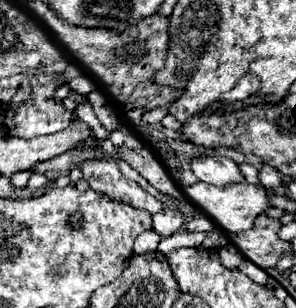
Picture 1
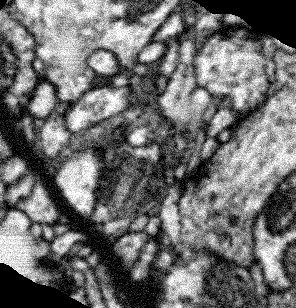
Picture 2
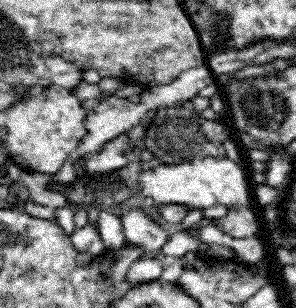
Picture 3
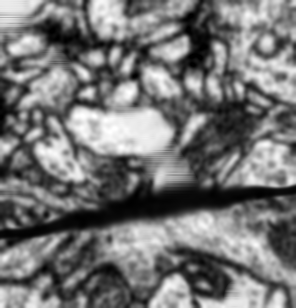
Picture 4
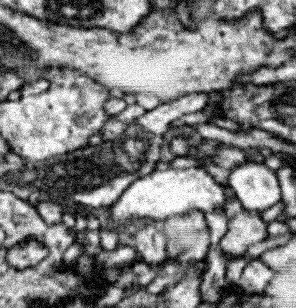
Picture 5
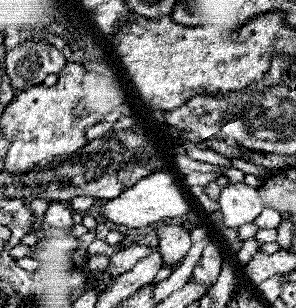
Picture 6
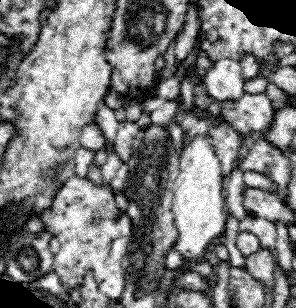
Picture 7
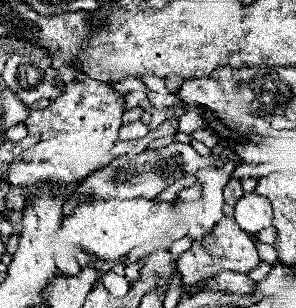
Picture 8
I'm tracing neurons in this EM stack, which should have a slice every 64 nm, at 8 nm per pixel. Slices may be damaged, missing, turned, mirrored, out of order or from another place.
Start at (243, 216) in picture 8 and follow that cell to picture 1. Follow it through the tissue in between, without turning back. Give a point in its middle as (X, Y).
(216, 170)

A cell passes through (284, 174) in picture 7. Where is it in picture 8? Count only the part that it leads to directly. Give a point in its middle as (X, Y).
(231, 248)

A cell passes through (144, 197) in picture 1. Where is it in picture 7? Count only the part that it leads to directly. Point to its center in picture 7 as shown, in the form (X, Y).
(257, 200)

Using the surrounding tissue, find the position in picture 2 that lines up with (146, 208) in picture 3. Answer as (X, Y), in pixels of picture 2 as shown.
(105, 115)

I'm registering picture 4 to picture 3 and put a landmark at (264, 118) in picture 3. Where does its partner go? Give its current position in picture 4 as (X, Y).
(9, 215)

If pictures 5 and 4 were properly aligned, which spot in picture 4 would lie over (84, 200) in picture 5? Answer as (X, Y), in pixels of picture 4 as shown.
(222, 105)

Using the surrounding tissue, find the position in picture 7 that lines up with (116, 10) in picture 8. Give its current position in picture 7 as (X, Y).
(16, 118)

